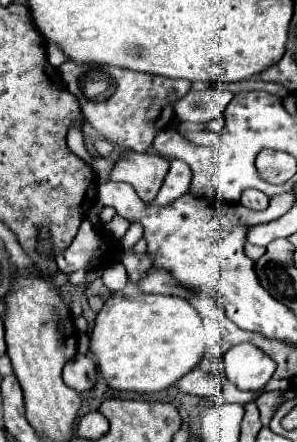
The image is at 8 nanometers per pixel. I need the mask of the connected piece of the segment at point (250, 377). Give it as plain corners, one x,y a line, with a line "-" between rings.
239,343
227,351
225,367
227,379
237,389
261,393
265,383
273,377
277,363
267,353
261,353
261,349
255,345

